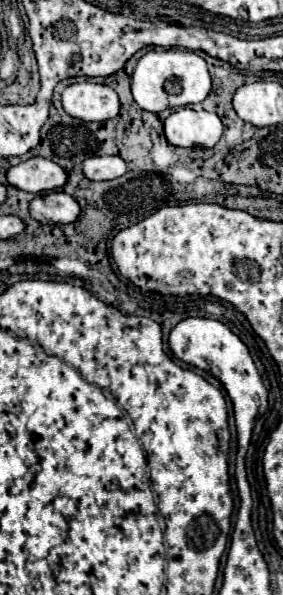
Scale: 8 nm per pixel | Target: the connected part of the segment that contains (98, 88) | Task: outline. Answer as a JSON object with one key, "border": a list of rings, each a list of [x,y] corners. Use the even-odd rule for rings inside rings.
{"border":[[[74,82],[62,92],[64,110],[84,122],[102,122],[116,118],[120,112],[118,94],[106,84]]]}

